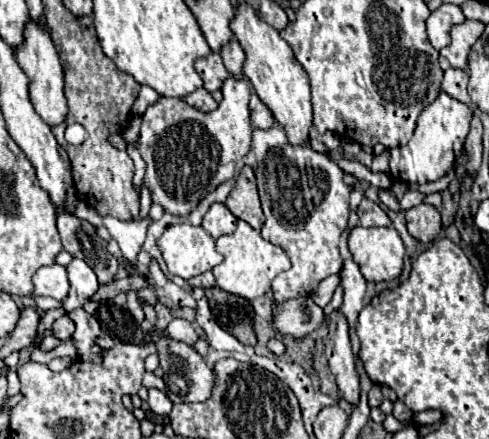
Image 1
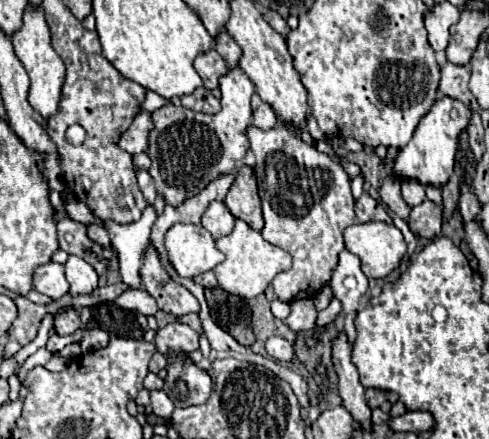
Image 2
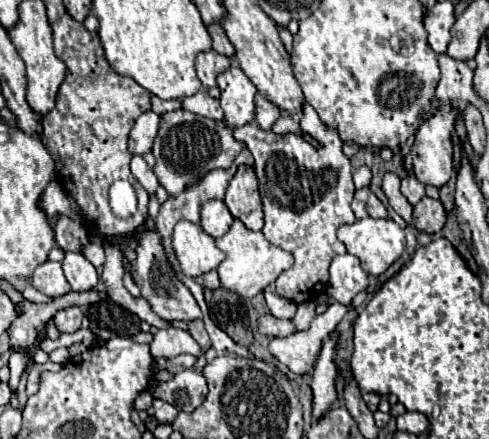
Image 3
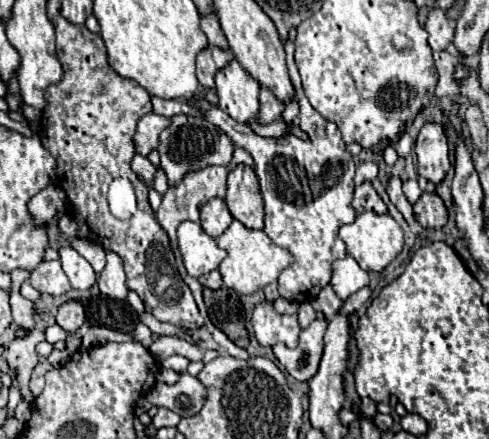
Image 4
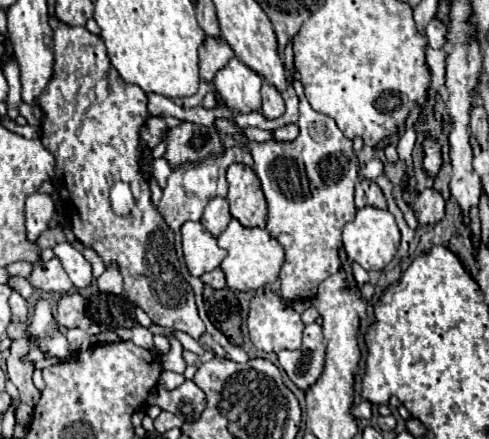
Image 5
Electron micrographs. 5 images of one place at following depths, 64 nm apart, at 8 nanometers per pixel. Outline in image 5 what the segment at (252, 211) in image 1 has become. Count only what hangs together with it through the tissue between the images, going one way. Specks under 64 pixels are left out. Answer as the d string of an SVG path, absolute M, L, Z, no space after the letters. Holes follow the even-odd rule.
M232 164L228 168L228 196L230 214L246 228L266 226L266 200L260 180L246 164Z

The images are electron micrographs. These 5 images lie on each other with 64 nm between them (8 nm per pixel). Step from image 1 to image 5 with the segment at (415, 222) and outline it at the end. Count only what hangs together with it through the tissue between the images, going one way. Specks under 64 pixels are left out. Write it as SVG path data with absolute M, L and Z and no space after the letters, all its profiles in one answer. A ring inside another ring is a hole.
M424 190L418 194L418 198L412 202L412 208L416 212L418 222L424 224L438 224L444 218L444 198L436 190Z

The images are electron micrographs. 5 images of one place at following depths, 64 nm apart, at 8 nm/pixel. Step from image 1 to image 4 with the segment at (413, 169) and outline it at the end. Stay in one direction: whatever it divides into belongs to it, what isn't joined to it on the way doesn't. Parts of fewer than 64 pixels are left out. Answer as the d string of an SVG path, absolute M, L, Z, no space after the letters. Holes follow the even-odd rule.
M428 122L422 126L416 144L416 168L420 178L430 180L434 184L440 184L450 170L450 158L448 158L448 138L444 134L444 124Z

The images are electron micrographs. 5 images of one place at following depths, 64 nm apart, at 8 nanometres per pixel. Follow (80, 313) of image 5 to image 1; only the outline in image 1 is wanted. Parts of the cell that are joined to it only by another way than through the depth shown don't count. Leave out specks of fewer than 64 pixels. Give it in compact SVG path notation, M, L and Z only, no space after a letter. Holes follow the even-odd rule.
M62 316L62 318L58 318L58 320L52 324L52 334L54 334L58 340L70 340L74 328L76 328L76 326L72 324L72 320L68 320L68 316Z

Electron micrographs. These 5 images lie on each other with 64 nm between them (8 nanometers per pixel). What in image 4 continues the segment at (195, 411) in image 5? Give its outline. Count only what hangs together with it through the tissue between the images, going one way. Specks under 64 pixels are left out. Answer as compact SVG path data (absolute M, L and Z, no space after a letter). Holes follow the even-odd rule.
M182 372L180 380L174 384L156 382L146 392L146 398L154 406L164 406L172 408L172 412L180 412L180 416L194 416L204 406L206 388L196 376Z

